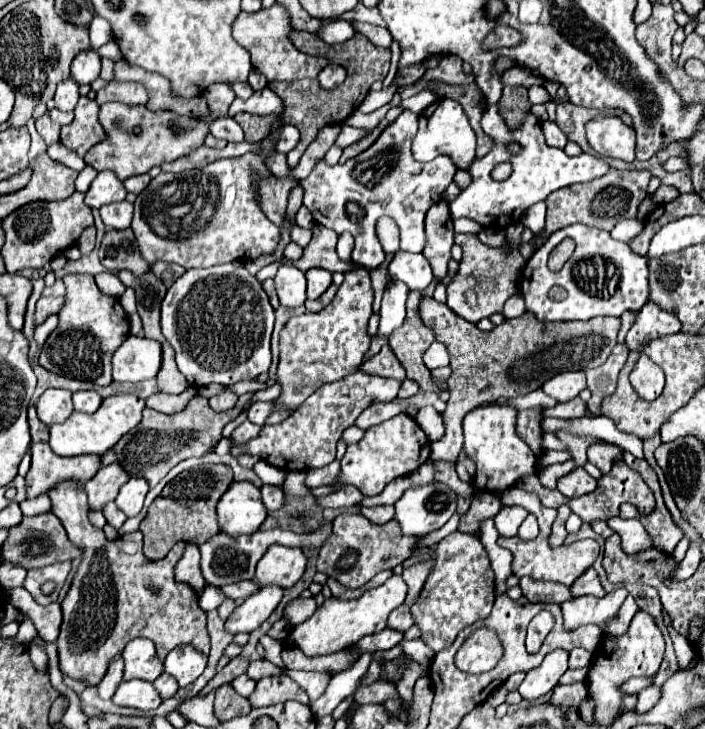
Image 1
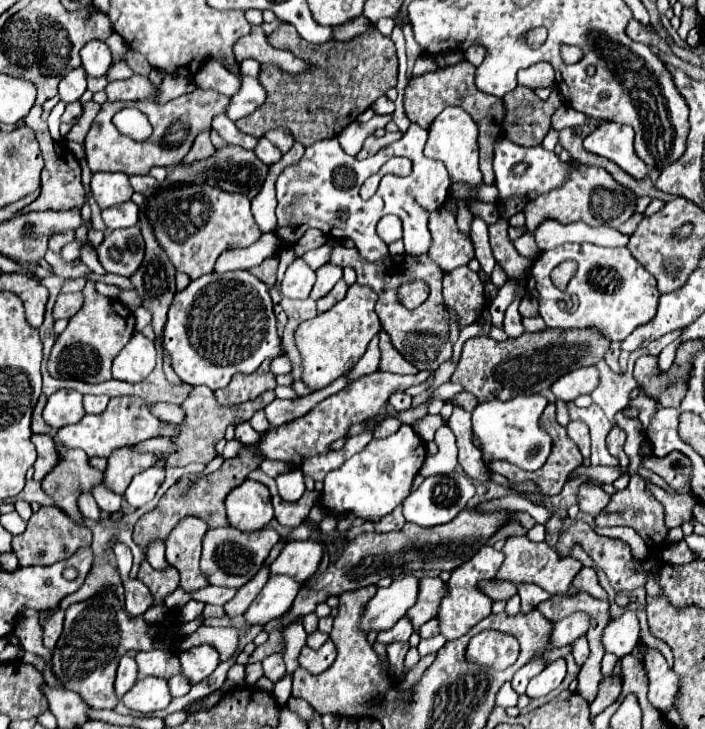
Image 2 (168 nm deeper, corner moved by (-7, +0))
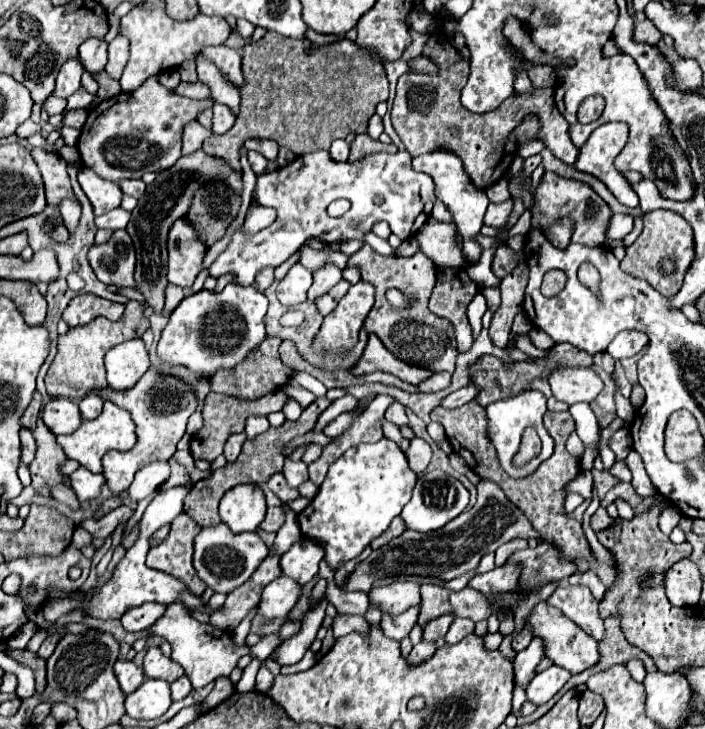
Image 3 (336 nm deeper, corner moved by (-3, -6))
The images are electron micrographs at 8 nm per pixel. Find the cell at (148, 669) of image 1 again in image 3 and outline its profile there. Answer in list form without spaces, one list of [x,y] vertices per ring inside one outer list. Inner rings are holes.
[[[149,646],[147,648],[143,670],[145,670],[147,678],[161,678],[169,684],[183,676],[183,668],[177,662],[173,662],[171,658],[163,656],[159,646]]]

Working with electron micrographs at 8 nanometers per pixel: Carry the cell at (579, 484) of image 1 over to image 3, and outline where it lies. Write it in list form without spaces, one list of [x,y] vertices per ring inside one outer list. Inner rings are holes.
[[[599,506],[599,508],[597,508],[597,512],[595,512],[595,514],[593,514],[593,518],[591,518],[591,528],[593,528],[595,532],[601,532],[601,530],[609,528],[611,524],[613,524],[613,518],[609,518],[607,510],[605,510],[603,506]]]

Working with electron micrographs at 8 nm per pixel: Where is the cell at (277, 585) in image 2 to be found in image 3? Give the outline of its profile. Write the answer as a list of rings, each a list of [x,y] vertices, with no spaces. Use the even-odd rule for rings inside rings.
[[[279,576],[271,584],[265,586],[259,612],[265,618],[287,618],[291,608],[297,604],[301,596],[301,584],[295,584],[295,580]]]

